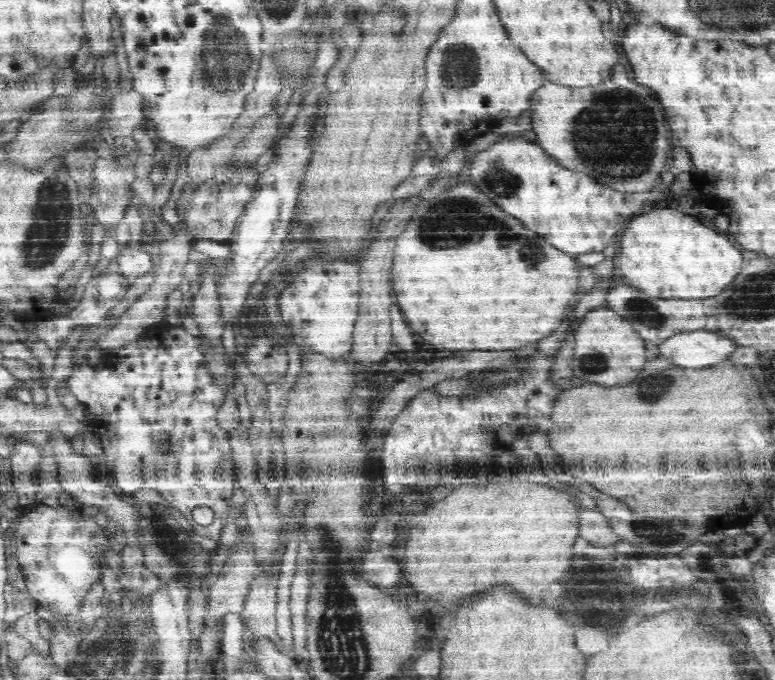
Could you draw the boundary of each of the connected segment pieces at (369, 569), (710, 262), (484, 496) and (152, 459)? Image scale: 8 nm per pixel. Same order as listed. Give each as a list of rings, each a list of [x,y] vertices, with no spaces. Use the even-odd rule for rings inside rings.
[[[376,552],[364,556],[360,570],[366,574],[370,582],[378,586],[394,586],[404,576],[400,564],[394,558],[380,558]]]
[[[654,208],[648,214],[636,216],[628,222],[628,230],[622,236],[622,248],[620,248],[620,270],[626,284],[634,288],[640,288],[656,298],[710,298],[720,294],[726,286],[732,282],[736,274],[740,274],[744,258],[742,250],[730,242],[726,233],[714,232],[708,226],[704,226],[698,218],[690,214],[682,214],[674,208]]]
[[[520,478],[500,480],[500,482],[490,480],[484,484],[482,482],[462,484],[450,496],[430,506],[426,512],[422,512],[420,522],[412,528],[412,536],[406,544],[406,560],[404,560],[406,580],[414,588],[428,594],[442,592],[438,588],[442,584],[444,588],[472,588],[472,592],[476,594],[488,588],[490,584],[498,584],[498,578],[502,578],[500,584],[510,584],[510,588],[526,592],[530,596],[530,602],[536,602],[534,598],[542,590],[546,590],[552,580],[562,578],[572,564],[574,558],[572,548],[574,548],[574,540],[578,538],[578,526],[580,526],[578,514],[580,514],[580,506],[574,502],[572,494],[560,492],[556,488],[548,488],[544,484],[524,482]]]
[[[163,321],[152,326],[152,330],[148,330],[144,336],[140,336],[138,342],[116,346],[114,350],[101,348],[100,336],[96,340],[90,337],[91,346],[85,350],[97,348],[99,352],[105,352],[102,362],[92,365],[87,355],[82,356],[80,362],[76,360],[76,364],[72,365],[67,382],[72,394],[93,415],[90,430],[101,438],[104,456],[108,462],[106,465],[114,474],[116,484],[126,494],[132,494],[140,488],[158,490],[186,516],[188,524],[198,536],[220,538],[222,528],[228,522],[228,514],[232,512],[234,496],[234,464],[230,454],[232,450],[228,444],[228,434],[216,422],[218,409],[228,392],[228,380],[225,377],[226,371],[222,376],[217,376],[210,370],[209,360],[218,354],[213,344],[202,336],[188,334],[184,328],[184,325],[176,326]],[[196,506],[210,506],[216,514],[216,520],[210,526],[194,524],[192,510]]]

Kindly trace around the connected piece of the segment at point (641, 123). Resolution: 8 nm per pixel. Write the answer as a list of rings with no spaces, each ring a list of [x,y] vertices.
[[[621,55],[610,78],[592,86],[566,86],[547,80],[537,90],[531,116],[537,142],[570,170],[582,170],[622,192],[652,190],[666,164],[672,163],[669,117],[654,90],[635,81],[633,68]]]

